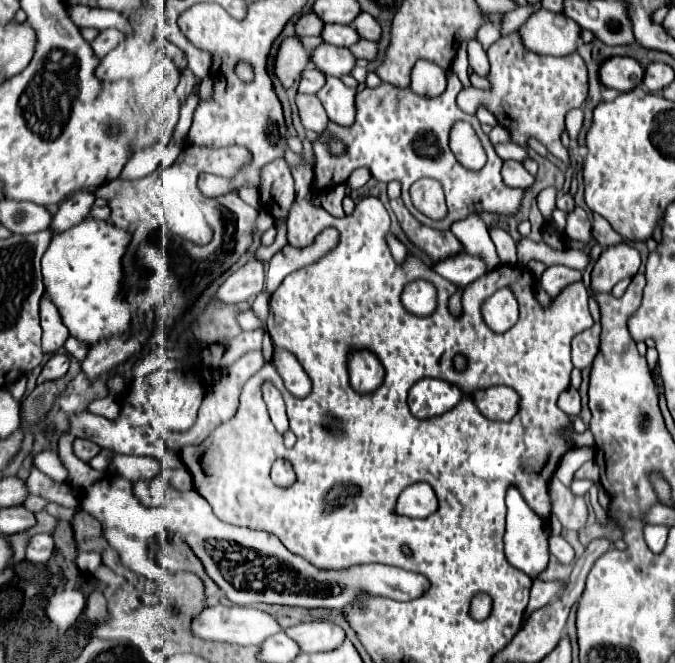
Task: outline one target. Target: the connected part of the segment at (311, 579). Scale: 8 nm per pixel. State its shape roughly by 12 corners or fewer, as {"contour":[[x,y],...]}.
{"contour":[[197,492],[167,496],[179,534],[229,602],[343,608],[359,590],[419,598],[385,564],[319,572],[277,536],[219,522]]}

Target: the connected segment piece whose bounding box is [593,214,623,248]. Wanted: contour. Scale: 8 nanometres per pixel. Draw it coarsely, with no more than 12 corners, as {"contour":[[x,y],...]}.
{"contour":[[599,214],[593,216],[593,236],[607,248],[623,238]]}

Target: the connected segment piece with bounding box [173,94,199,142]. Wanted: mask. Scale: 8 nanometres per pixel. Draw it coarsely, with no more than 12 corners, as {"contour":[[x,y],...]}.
{"contour":[[191,94],[181,108],[173,142],[189,132],[199,94]]}

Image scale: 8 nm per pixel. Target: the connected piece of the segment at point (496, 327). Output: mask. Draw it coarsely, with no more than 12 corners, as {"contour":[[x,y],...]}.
{"contour":[[509,288],[483,302],[483,320],[493,332],[509,330],[519,306]]}

